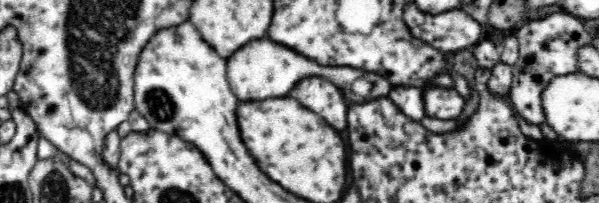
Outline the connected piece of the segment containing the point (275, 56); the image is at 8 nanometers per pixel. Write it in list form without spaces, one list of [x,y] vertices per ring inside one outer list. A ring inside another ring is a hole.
[[[269,39],[251,41],[249,45],[241,47],[237,53],[233,53],[227,59],[226,73],[227,81],[229,81],[231,89],[233,89],[233,93],[243,103],[245,101],[263,101],[263,99],[271,99],[271,97],[285,97],[301,79],[313,77],[313,75],[319,75],[319,77],[325,77],[327,81],[331,81],[333,85],[340,89],[348,105],[365,104],[361,97],[355,97],[351,93],[351,89],[349,89],[349,85],[357,79],[358,75],[367,75],[373,81],[373,93],[367,97],[367,103],[376,101],[381,97],[387,97],[393,87],[390,81],[383,79],[379,74],[363,72],[360,69],[347,66],[321,67],[315,61],[309,61],[307,57],[303,57],[299,53],[293,53],[291,49],[285,49],[283,45],[277,45],[275,41],[269,41]]]

